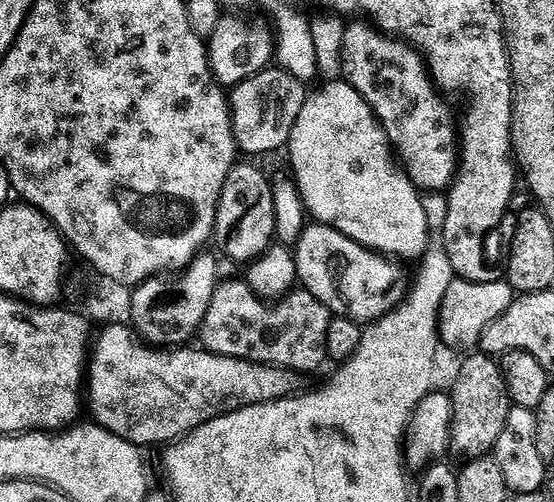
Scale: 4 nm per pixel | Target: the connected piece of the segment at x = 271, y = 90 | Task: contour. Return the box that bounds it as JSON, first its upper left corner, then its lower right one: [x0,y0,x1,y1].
[229,67,306,155]

